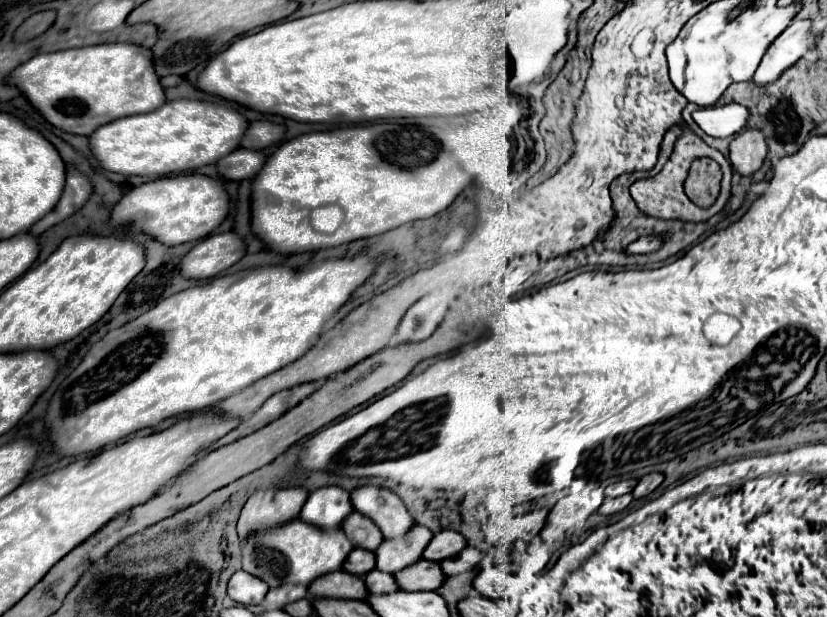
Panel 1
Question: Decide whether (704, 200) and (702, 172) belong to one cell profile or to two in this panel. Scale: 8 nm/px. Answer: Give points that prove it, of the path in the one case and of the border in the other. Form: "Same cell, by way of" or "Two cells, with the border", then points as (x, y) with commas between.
Same cell, by way of (701, 186)

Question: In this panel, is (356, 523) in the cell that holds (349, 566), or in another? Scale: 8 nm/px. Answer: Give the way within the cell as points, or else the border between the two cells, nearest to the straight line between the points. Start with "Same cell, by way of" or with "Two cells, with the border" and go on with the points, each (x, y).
Two cells, with the border (353, 548), (366, 549), (367, 551), (374, 552)

